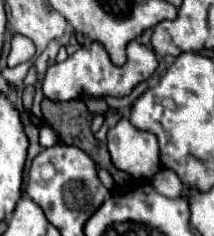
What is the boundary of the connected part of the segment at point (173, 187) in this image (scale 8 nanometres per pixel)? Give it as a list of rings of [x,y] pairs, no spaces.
[[[161,169],[153,179],[151,185],[165,197],[179,197],[183,193],[183,183],[179,181],[177,173],[171,169]]]

